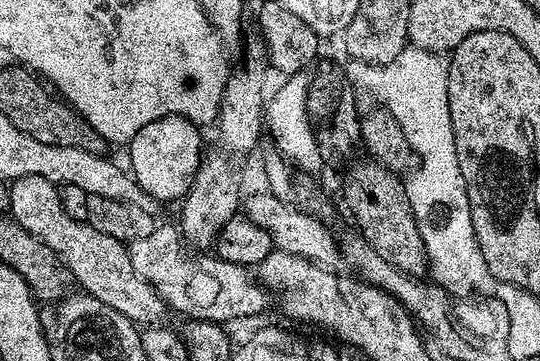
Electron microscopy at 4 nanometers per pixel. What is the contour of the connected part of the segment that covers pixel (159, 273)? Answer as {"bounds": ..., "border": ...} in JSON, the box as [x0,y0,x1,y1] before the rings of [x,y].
{"bounds":[127,224,269,324],"border":[[[158,224],[150,236],[127,243],[127,248],[134,272],[154,287],[169,311],[177,310],[185,314],[185,319],[225,324],[235,317],[254,316],[269,309],[269,291],[249,267],[230,264],[215,256],[201,262],[191,258],[189,247],[175,225]]]}

